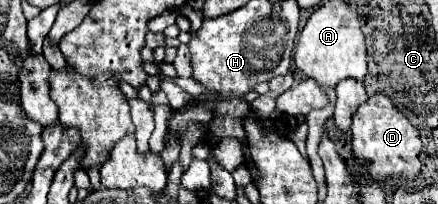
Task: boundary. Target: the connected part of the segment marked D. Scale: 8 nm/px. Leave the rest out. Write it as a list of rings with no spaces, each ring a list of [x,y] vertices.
[[[384,94],[368,98],[368,102],[356,110],[352,118],[352,152],[374,182],[384,182],[392,176],[400,176],[402,180],[416,180],[420,176],[418,132]]]

